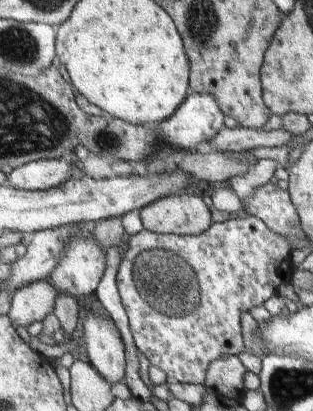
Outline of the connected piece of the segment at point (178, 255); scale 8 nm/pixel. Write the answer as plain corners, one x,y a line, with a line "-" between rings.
230,217
224,223
213,223
211,229
202,233
200,236
180,236
179,234
160,234
145,228
139,233
132,235
128,242
128,249
125,254
121,255
119,247
110,247
106,251
106,271
102,275
100,285
96,287
95,295
100,304
110,315
114,321
114,313
117,319
117,311
119,308
124,310
127,318
128,327
135,344
136,349
143,354
150,366
155,366
165,373
166,383
188,383
188,384
204,384
206,375
209,373
210,365
222,355
236,356
238,353
245,352
244,339
242,339
242,323
240,323
240,315
242,312
248,312
250,308
260,307
263,309
264,303
268,299
272,299
278,294
278,287
293,282
293,245
284,237
274,233
272,229
264,221
260,221
258,217

